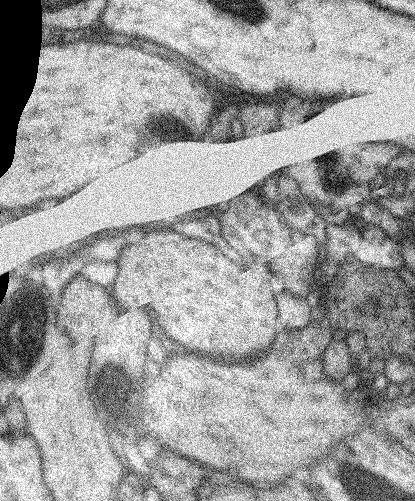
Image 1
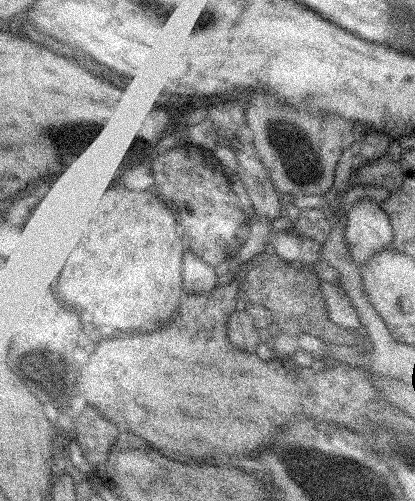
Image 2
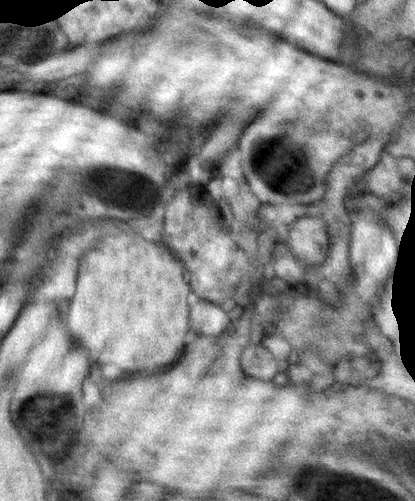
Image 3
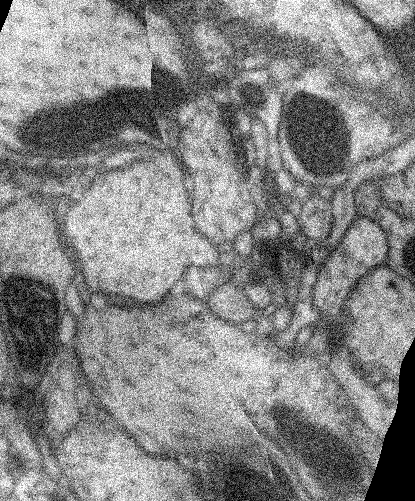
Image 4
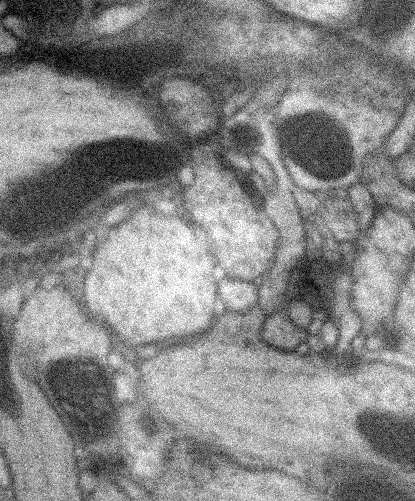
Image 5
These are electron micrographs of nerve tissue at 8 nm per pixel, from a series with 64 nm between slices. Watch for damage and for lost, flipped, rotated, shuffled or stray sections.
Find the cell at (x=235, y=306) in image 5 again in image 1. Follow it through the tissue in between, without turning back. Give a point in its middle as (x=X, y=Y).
(x=292, y=313)

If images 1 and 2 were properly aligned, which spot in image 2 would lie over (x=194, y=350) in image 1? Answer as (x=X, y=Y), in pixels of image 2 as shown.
(x=117, y=329)

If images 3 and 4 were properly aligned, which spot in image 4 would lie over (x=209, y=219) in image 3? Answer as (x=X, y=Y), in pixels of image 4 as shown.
(x=231, y=153)

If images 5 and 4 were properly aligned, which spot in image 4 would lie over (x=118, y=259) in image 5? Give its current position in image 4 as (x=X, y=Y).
(x=109, y=203)

